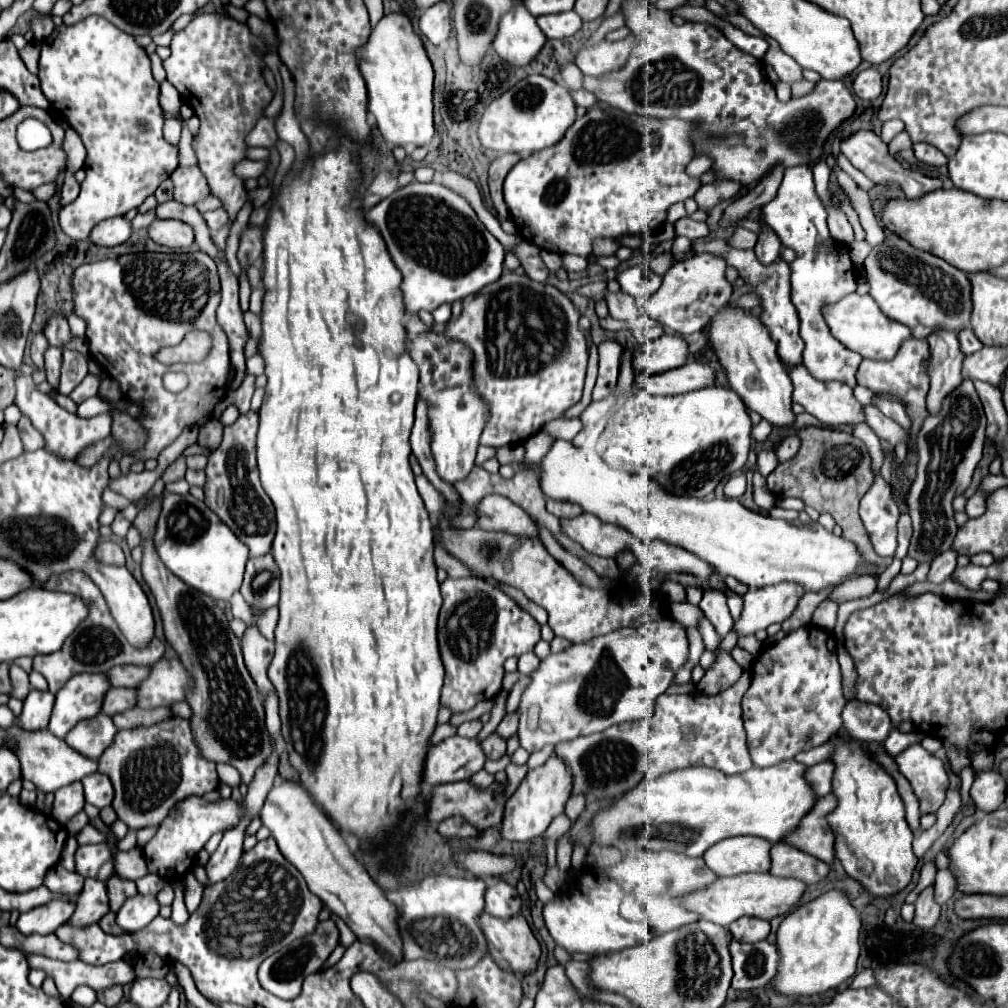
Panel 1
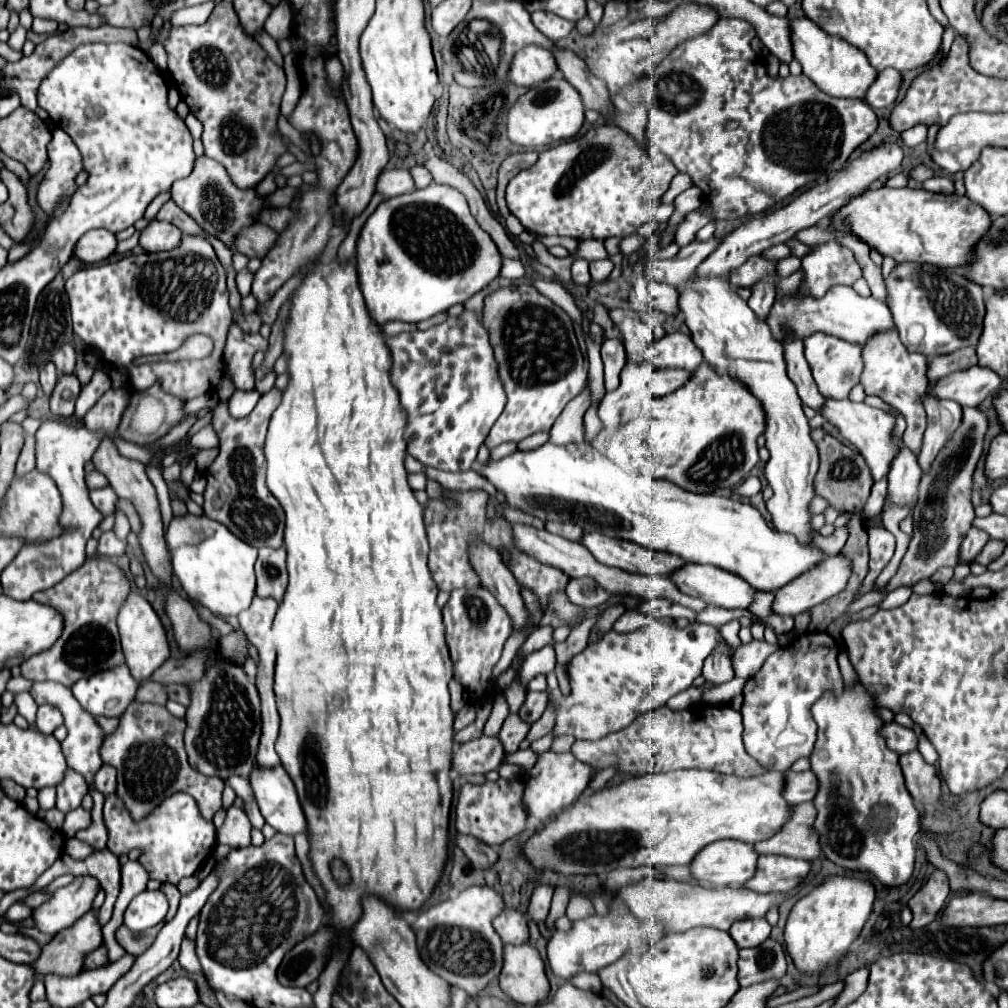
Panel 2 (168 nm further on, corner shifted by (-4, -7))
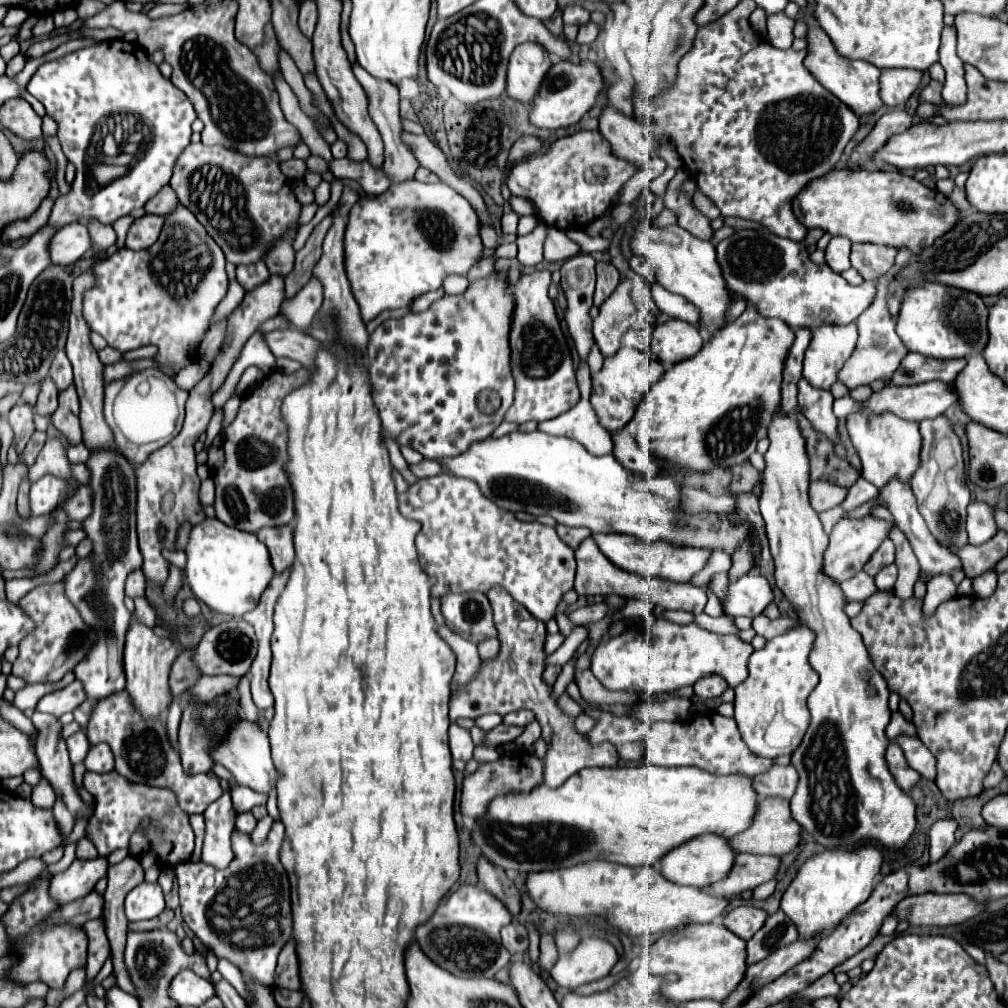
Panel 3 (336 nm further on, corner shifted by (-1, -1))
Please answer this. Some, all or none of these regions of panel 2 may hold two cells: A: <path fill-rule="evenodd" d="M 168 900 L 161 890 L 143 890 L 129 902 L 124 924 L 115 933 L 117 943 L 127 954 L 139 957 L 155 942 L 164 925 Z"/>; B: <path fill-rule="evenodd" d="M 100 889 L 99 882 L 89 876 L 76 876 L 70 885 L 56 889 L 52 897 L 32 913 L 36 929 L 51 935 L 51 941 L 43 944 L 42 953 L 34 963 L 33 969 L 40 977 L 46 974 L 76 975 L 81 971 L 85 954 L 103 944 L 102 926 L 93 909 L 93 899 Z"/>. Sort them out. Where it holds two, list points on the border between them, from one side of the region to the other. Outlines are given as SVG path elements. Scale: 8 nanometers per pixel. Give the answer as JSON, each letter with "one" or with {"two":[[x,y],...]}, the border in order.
{"A":{"two":[[163,922],[161,921],[154,926],[140,931],[130,930],[123,924]]},"B":{"two":[[91,907],[69,927],[52,936]]}}

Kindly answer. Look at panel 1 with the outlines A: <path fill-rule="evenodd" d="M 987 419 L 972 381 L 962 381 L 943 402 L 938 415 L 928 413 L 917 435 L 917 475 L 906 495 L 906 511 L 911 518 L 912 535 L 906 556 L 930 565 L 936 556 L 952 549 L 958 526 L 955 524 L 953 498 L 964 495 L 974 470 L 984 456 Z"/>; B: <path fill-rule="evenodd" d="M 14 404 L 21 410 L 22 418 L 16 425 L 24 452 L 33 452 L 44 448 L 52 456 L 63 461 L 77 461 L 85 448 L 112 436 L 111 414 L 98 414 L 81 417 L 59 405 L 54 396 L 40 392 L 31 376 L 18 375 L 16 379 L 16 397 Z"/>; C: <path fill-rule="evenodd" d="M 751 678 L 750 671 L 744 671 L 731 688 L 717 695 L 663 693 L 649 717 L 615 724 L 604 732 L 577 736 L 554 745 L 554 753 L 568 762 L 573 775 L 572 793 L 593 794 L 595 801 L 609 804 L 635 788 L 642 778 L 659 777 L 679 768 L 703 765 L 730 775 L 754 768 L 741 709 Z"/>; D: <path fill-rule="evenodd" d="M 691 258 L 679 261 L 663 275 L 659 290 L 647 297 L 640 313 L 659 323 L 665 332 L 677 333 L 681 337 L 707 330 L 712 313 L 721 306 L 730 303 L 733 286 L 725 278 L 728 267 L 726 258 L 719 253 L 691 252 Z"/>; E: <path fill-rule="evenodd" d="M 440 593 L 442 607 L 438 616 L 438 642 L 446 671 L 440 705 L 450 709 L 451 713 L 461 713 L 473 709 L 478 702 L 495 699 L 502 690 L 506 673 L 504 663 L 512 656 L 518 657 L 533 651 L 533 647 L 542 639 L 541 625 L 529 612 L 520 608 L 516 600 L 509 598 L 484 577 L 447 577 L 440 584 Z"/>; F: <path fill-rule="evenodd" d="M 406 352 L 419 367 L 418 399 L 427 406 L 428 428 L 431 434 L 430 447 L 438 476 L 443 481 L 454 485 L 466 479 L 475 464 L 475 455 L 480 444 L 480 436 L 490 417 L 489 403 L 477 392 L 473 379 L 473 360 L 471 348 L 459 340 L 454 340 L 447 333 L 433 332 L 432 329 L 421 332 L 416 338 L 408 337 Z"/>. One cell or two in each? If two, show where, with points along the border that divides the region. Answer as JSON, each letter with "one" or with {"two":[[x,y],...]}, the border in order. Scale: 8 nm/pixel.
{"A":"one","B":{"two":[[22,416],[24,415],[42,436],[44,447]]},"C":"one","D":"one","E":"one","F":"one"}

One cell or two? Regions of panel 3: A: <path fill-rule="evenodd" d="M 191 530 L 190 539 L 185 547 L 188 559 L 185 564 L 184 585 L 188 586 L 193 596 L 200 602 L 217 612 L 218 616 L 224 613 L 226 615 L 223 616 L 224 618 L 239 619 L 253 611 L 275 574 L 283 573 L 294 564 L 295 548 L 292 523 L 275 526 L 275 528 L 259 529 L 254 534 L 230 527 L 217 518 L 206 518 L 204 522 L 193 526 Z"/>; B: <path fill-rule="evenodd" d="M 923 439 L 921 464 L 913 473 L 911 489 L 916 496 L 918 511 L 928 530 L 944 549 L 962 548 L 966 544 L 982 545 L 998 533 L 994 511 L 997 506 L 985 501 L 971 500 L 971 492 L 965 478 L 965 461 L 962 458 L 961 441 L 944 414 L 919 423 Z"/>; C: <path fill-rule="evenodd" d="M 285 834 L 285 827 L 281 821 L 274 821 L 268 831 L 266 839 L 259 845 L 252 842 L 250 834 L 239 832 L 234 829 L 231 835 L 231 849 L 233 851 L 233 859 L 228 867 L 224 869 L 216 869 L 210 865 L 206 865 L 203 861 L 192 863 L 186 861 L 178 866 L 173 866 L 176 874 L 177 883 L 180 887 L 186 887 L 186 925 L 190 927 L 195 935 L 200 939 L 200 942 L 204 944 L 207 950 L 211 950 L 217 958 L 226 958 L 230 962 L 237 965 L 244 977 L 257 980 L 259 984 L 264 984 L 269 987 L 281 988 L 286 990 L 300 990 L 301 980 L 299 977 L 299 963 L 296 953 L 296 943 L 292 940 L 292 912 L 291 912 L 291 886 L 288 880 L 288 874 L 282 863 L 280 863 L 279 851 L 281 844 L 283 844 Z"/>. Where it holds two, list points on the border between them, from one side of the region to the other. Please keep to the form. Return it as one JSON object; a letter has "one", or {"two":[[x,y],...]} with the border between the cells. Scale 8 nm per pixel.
{"A":{"two":[[255,533],[257,538],[266,547],[275,573]]},"B":{"two":[[971,500],[966,508],[965,525],[969,543]]},"C":{"two":[[291,939],[283,945],[277,955],[273,976],[274,986]]}}

